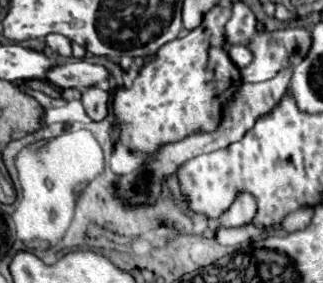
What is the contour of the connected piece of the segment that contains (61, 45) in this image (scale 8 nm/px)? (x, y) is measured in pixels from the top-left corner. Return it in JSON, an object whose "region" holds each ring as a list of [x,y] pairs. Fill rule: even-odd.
{"region":[[[51,33],[51,35],[45,37],[45,41],[47,41],[47,45],[49,45],[55,53],[59,53],[61,57],[71,57],[71,41],[69,41],[67,37],[57,35],[57,33]]]}

